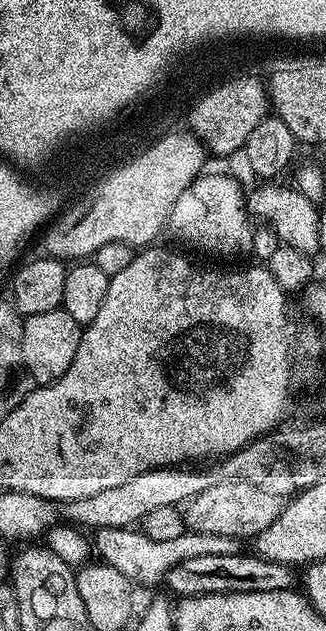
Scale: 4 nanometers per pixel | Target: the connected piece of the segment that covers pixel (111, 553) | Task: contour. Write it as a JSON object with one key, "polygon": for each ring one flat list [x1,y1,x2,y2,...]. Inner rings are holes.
{"polygon":[[97,527,93,531,93,551,100,560,108,563,117,573,125,573,125,577,132,585,144,583,151,587,154,583,162,584,167,571,181,561,189,561,189,557,225,557,237,555,241,551,238,539,221,537,217,533,201,533,190,529,184,530,181,537,170,541,149,541,142,530,131,527]]}

